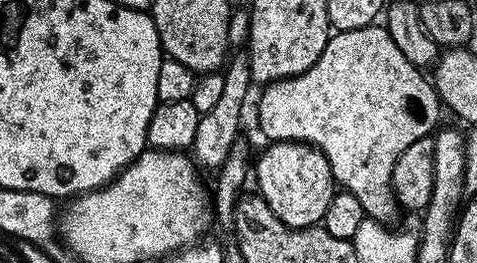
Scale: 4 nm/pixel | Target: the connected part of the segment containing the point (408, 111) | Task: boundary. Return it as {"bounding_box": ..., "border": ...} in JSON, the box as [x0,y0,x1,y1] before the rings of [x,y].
{"bounding_box":[256,25,442,221],"border":[[[373,25],[338,31],[329,38],[326,49],[306,73],[269,83],[260,95],[256,115],[265,140],[278,143],[311,143],[330,161],[332,177],[343,190],[362,201],[365,216],[392,221],[398,212],[396,194],[392,191],[392,174],[400,154],[414,141],[427,139],[437,130],[442,104],[435,86],[424,80],[425,72],[406,57],[390,37],[387,26]]]}

